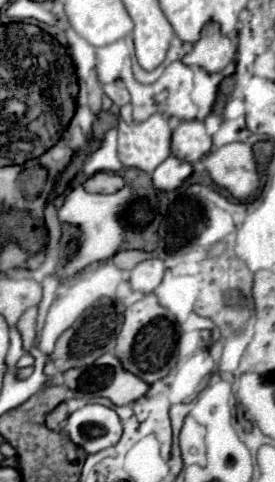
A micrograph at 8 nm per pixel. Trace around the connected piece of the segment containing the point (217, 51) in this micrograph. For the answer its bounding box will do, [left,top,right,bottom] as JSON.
[182,22,236,72]

